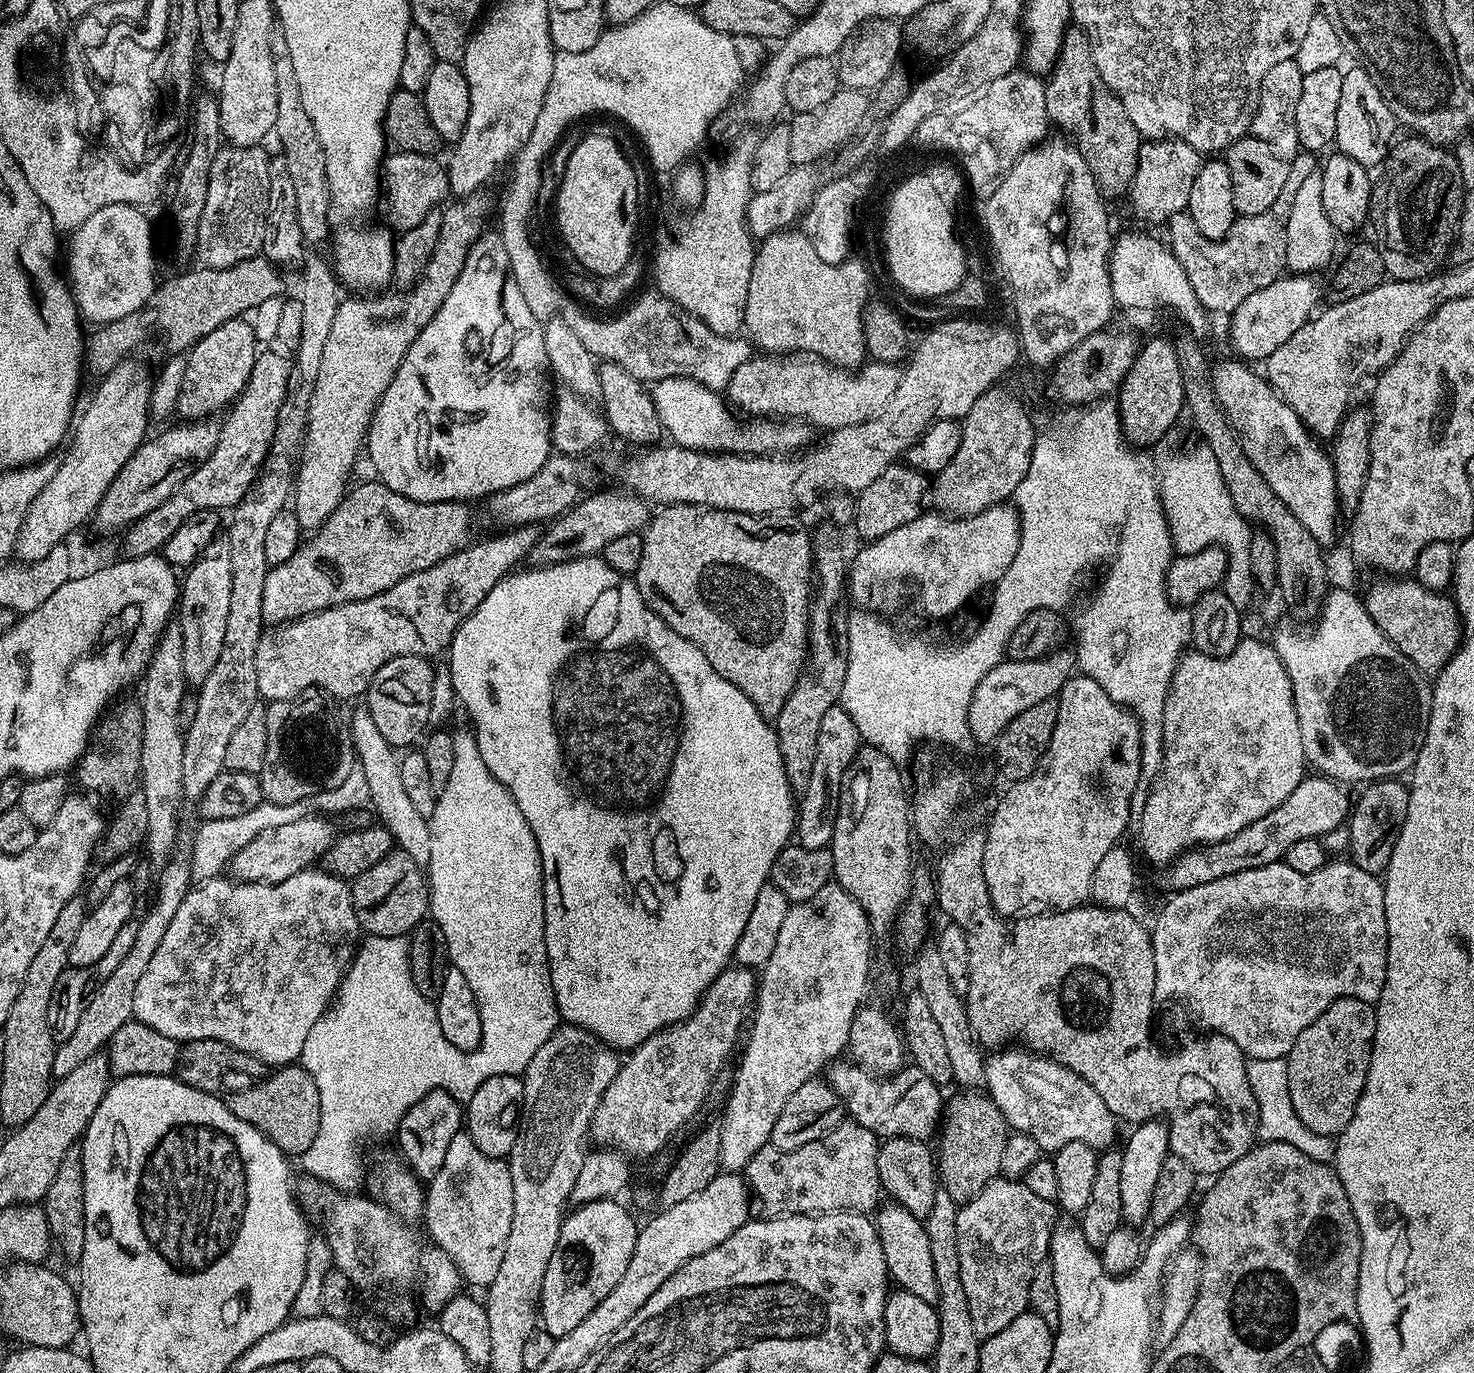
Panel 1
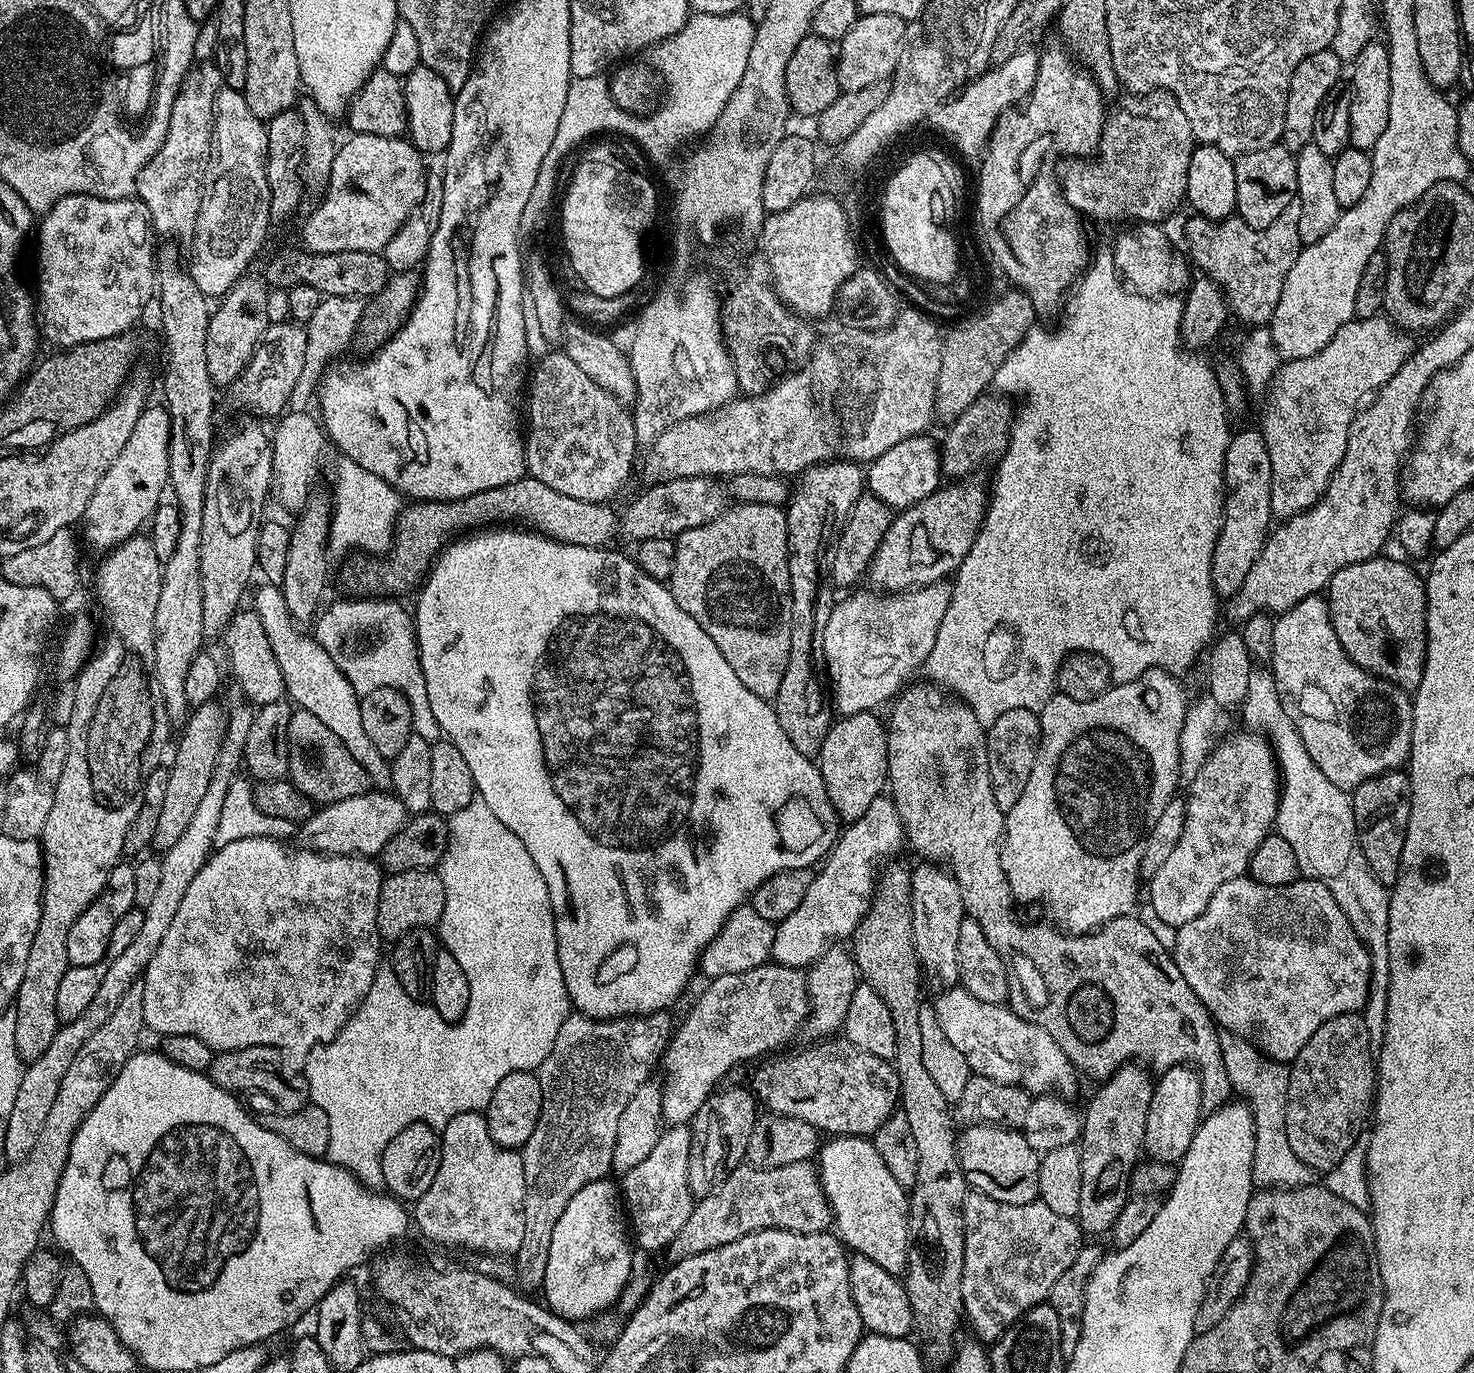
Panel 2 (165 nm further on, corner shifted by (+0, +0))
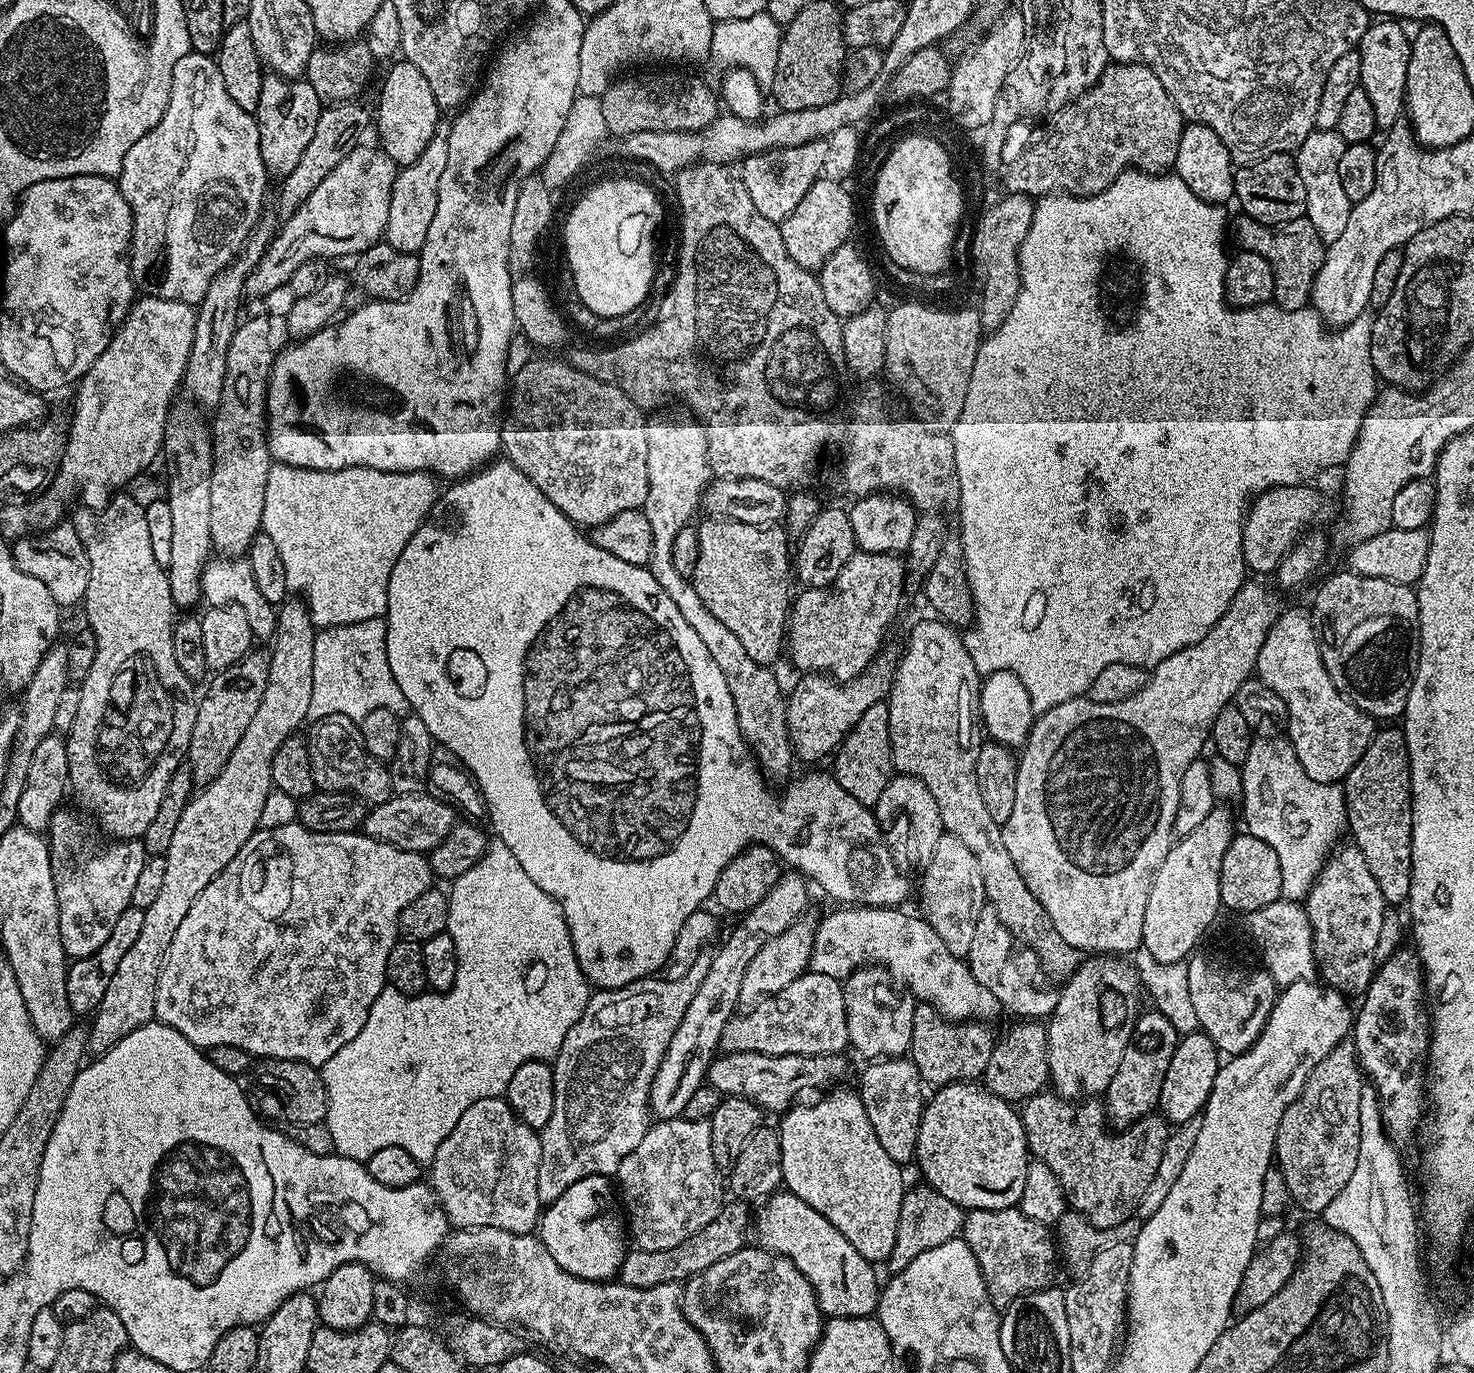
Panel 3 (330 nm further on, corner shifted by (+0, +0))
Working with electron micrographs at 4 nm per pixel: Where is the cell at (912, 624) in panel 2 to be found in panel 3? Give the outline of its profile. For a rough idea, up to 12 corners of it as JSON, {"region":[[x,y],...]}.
{"region":[[893,665],[853,680],[808,674],[786,696],[795,759],[831,757],[892,687]]}

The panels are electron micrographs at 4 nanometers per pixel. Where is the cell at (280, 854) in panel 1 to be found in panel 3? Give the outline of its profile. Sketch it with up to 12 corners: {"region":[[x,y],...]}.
{"region":[[431,794],[367,809],[364,835],[429,853],[457,823]]}

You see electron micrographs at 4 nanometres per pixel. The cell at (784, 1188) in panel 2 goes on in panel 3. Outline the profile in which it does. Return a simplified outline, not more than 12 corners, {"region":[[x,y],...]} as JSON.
{"region":[[744,1202],[725,1203],[682,1246],[625,1251],[619,1283],[686,1282],[734,1254],[750,1232]]}

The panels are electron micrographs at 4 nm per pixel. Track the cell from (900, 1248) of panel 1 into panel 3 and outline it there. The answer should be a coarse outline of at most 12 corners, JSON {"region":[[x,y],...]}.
{"region":[[859,1091],[779,1117],[782,1184],[884,1262],[906,1183]]}

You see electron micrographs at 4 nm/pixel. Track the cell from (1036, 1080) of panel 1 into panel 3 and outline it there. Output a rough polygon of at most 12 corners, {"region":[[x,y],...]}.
{"region":[[840,906],[815,925],[811,971],[879,966],[957,1022],[998,998],[923,915]]}

